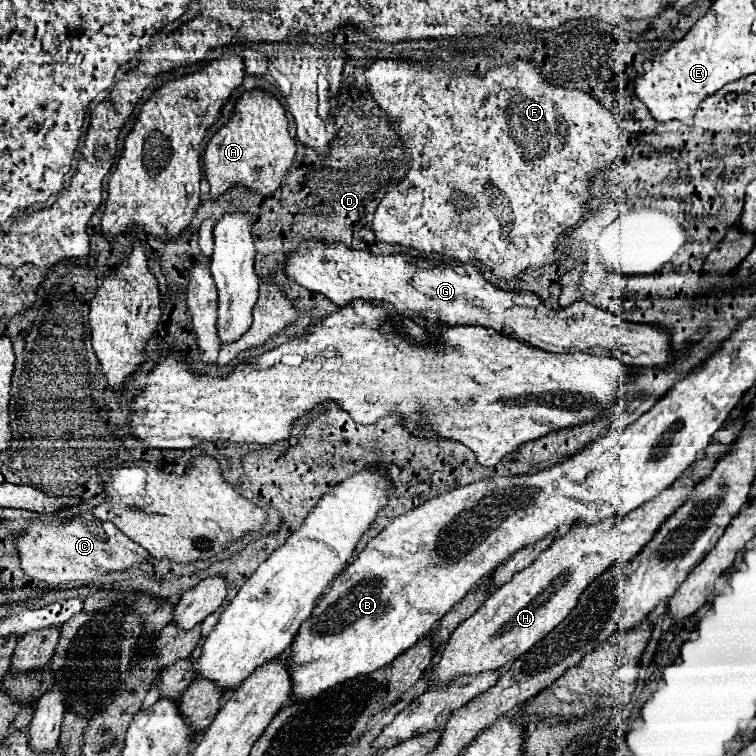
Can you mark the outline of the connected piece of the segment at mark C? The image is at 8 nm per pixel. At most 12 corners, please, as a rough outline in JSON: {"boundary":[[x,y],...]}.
{"boundary":[[32,522],[24,572],[50,588],[92,586],[150,564],[114,524]]}

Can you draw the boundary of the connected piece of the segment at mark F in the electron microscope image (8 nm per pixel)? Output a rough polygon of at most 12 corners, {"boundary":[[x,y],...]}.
{"boundary":[[380,60],[378,242],[508,284],[562,260],[622,128],[526,60]]}

